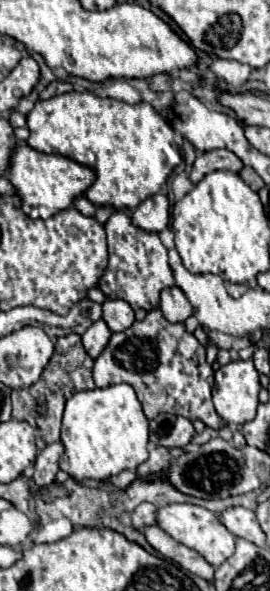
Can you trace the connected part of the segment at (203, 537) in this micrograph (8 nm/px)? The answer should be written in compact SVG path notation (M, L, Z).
M170 504L158 510L158 520L160 528L168 532L176 542L194 548L198 554L202 554L212 566L220 566L226 558L234 554L234 536L218 522L218 516L210 512L204 506L194 506L194 504Z

